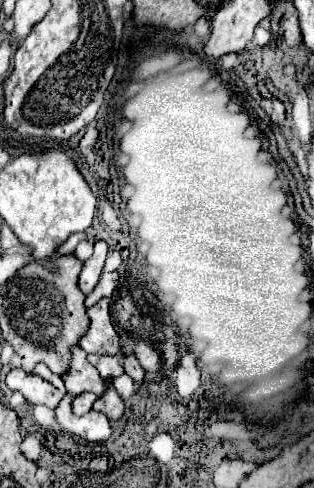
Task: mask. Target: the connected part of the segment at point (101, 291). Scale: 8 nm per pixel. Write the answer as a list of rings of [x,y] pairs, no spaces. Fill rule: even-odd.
[[[105,272],[105,274],[101,276],[99,284],[95,286],[95,290],[91,292],[91,296],[87,296],[85,304],[87,304],[87,306],[93,306],[93,304],[97,304],[101,298],[111,296],[113,290],[117,288],[117,284],[119,284],[119,272]]]

